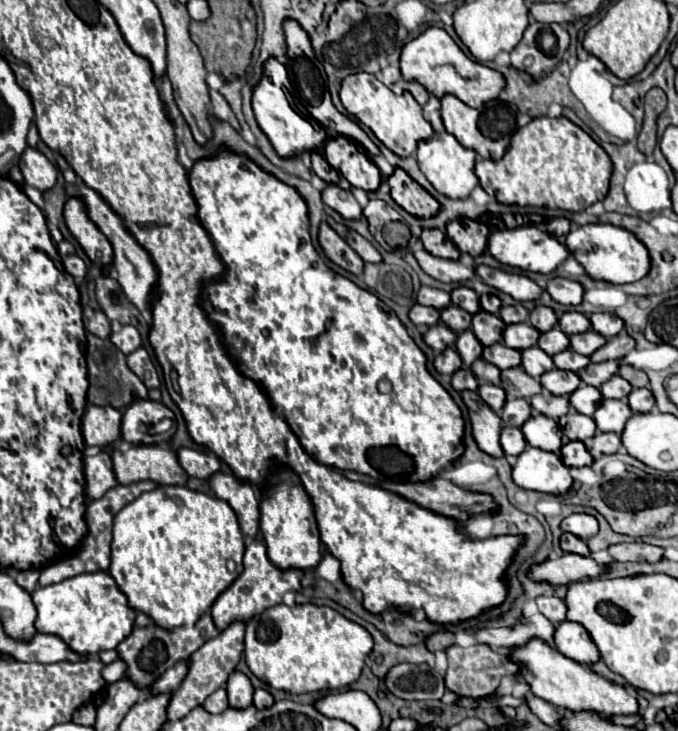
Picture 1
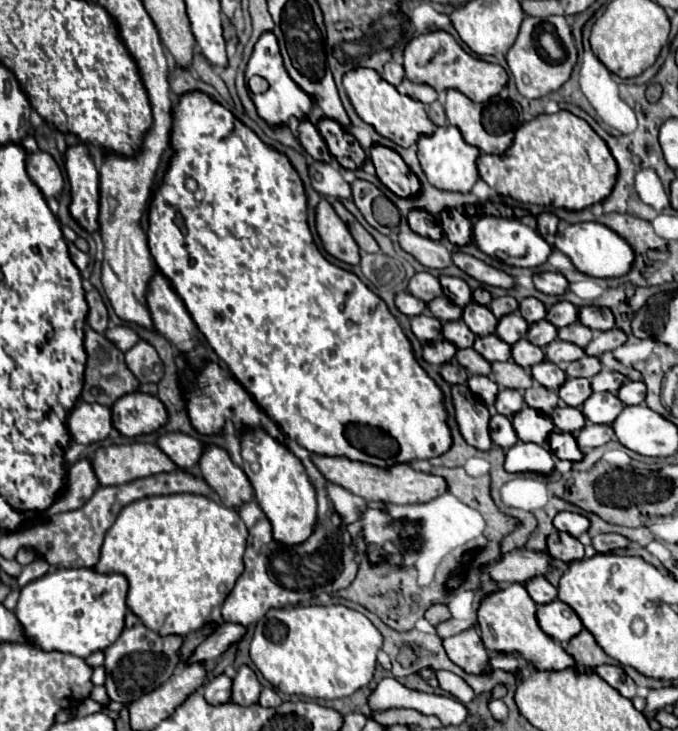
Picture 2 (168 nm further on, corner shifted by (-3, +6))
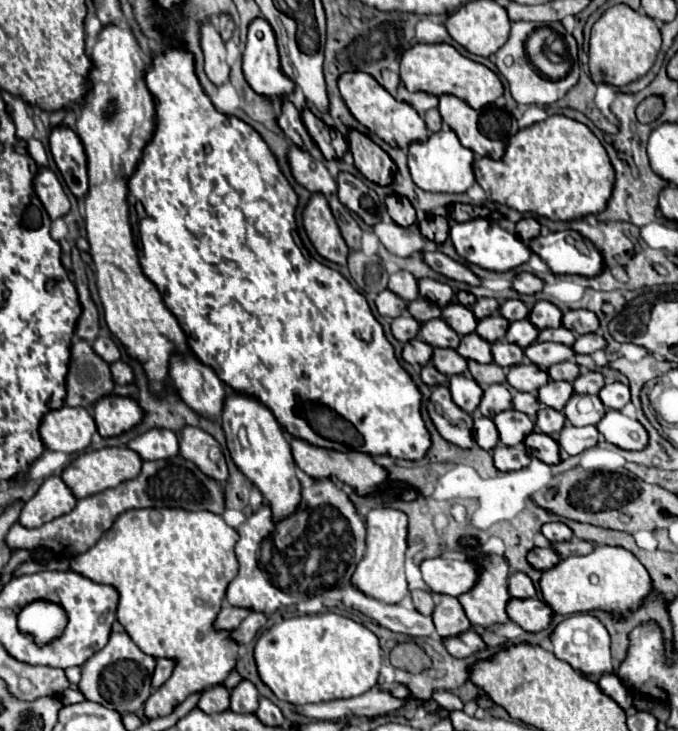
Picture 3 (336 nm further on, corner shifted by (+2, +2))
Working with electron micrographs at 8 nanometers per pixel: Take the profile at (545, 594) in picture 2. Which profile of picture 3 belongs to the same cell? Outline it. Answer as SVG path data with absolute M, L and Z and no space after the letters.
M510 573L510 577L508 577L508 593L512 597L518 597L518 599L528 599L528 597L536 595L536 589L534 589L534 583L530 581L528 575Z

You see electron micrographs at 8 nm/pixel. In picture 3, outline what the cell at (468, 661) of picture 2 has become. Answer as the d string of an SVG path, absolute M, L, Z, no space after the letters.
M442 595L432 611L432 621L440 637L446 635L460 635L470 627L470 621L466 619L466 613L462 611L462 605L456 597Z

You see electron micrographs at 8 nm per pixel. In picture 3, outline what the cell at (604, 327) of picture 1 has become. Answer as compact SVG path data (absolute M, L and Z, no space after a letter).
M576 309L576 311L566 311L562 315L562 325L570 329L574 335L584 335L584 333L594 333L598 329L598 317L592 311L586 309Z

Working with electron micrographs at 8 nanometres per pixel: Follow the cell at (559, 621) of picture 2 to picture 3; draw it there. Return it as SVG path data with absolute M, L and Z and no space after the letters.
M512 597L506 603L506 613L510 621L520 625L524 631L542 631L550 625L550 617L552 617L552 609L546 607L546 603L542 603L542 599L538 597L530 597L530 599Z

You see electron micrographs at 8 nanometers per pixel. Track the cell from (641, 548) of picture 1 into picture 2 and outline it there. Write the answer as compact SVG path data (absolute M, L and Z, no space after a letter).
M605 533L605 535L597 535L591 539L593 547L599 551L599 553L607 553L607 551L619 551L619 549L627 549L629 547L629 539L623 537L623 535L617 535L617 533Z

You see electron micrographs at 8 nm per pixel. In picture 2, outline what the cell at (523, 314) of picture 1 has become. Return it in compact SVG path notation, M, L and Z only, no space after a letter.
M497 297L497 299L493 299L491 301L491 305L489 305L489 309L493 311L493 315L495 317L505 317L505 315L509 315L509 313L519 313L519 303L517 303L517 299L513 299L513 297Z

